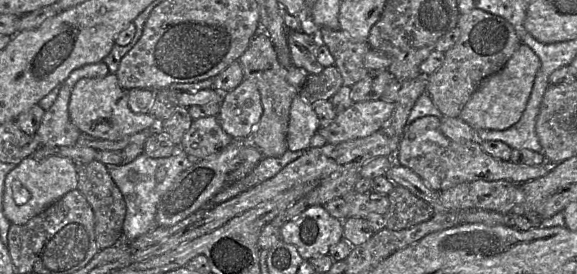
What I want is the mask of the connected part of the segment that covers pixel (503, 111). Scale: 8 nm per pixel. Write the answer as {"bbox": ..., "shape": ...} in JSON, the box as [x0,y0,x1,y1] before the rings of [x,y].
{"bbox":[458,44,541,131],"shape":[[[521,44],[502,70],[482,81],[458,117],[476,131],[510,128],[522,117],[540,67],[541,61],[535,52],[526,44]]]}

